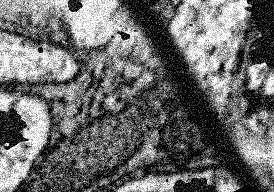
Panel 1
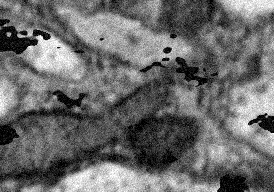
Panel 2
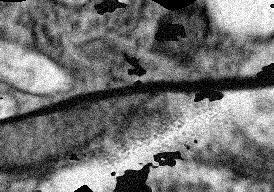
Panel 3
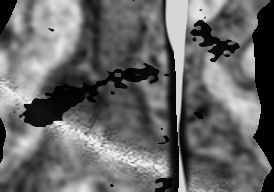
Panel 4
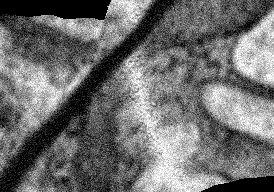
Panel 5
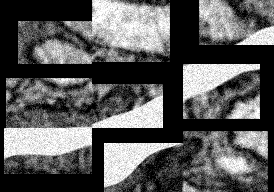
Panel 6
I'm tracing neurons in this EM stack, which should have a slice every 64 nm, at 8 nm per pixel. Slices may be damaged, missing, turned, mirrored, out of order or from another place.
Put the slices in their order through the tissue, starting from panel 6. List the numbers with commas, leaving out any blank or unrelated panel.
6, 2, 3, 4, 5, 1

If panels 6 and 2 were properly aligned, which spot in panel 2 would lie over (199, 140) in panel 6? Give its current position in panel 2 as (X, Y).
(200, 120)

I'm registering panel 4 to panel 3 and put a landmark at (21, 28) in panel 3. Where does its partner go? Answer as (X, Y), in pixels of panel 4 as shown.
(235, 8)

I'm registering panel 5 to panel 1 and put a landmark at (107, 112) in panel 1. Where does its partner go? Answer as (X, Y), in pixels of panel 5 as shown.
(185, 47)

